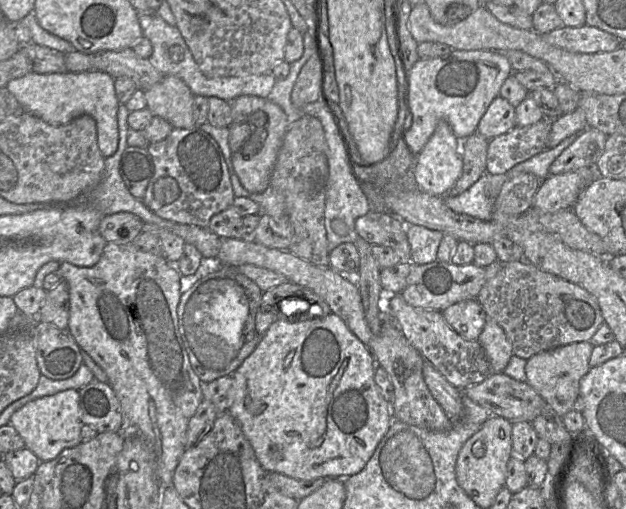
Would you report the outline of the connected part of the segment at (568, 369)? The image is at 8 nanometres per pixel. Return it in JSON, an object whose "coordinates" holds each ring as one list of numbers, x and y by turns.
{"coordinates":[[587,341,576,342,539,352,526,360,526,382,561,418,574,409,579,397,580,380,590,369,589,359,593,347]]}

